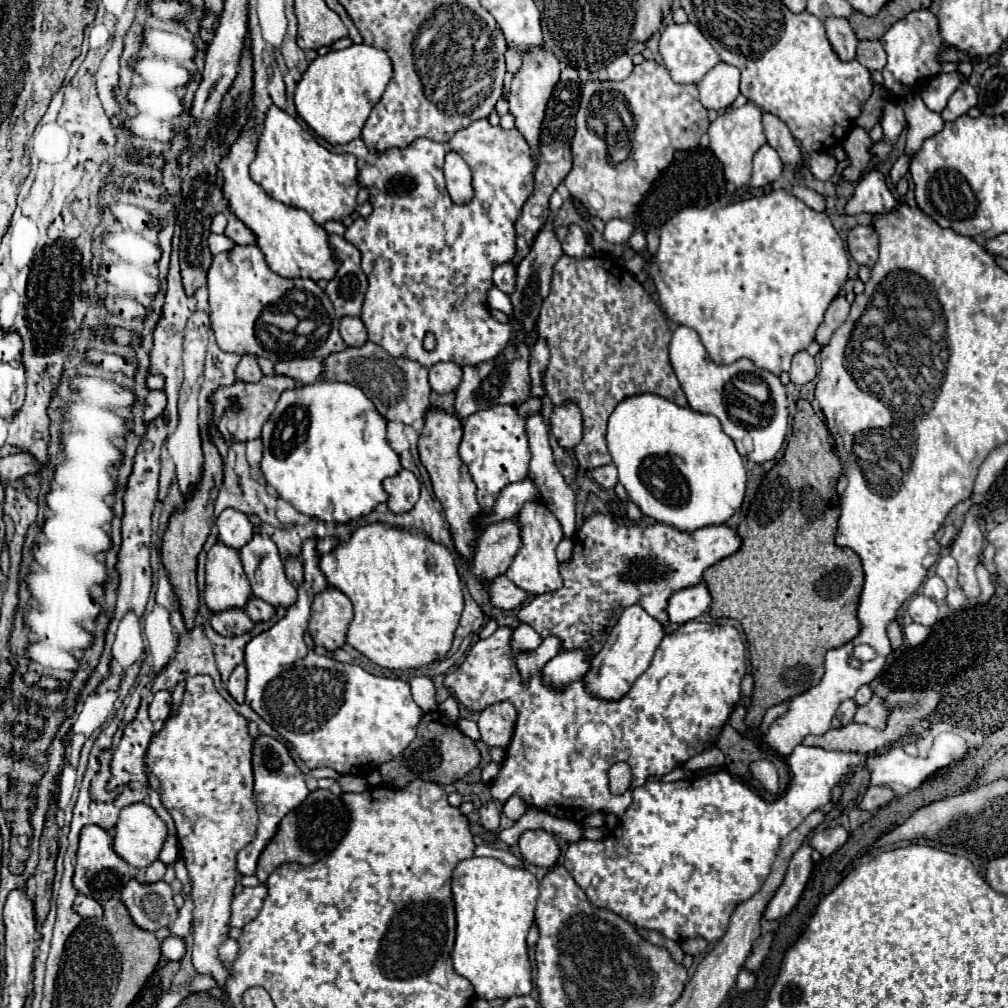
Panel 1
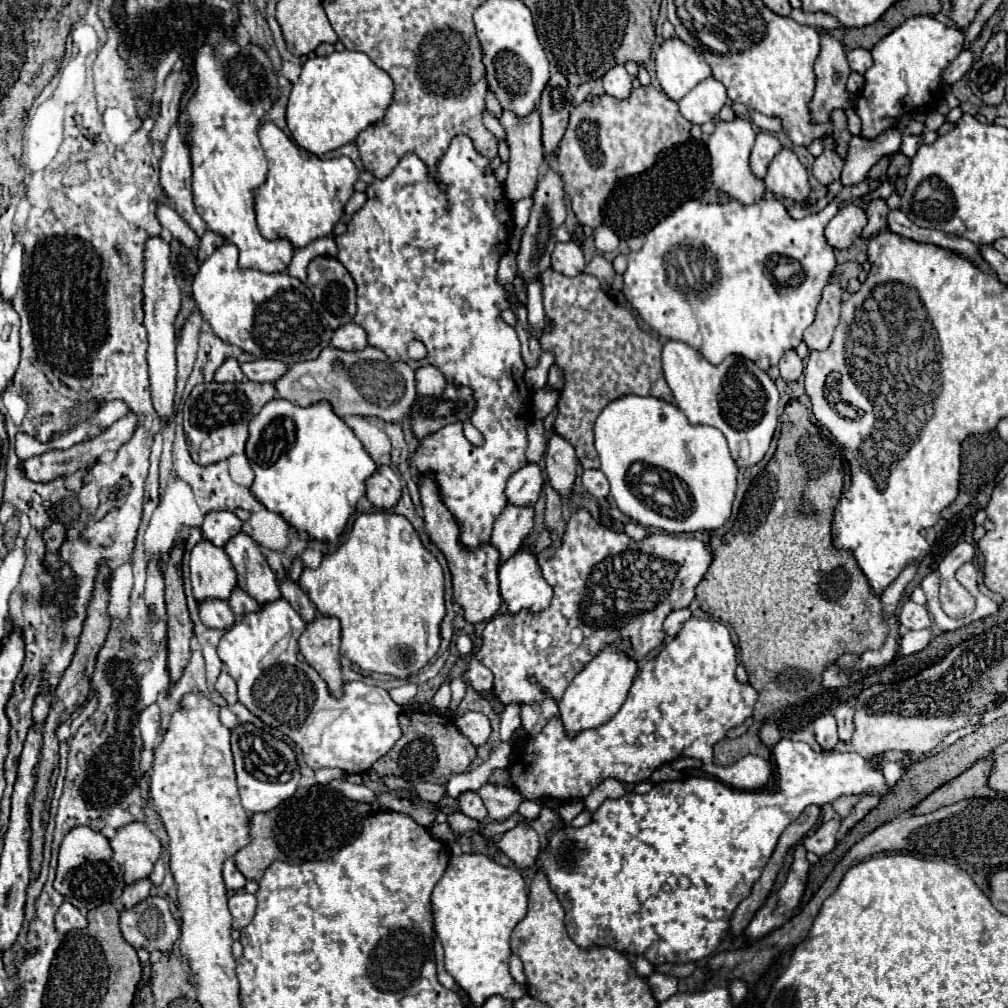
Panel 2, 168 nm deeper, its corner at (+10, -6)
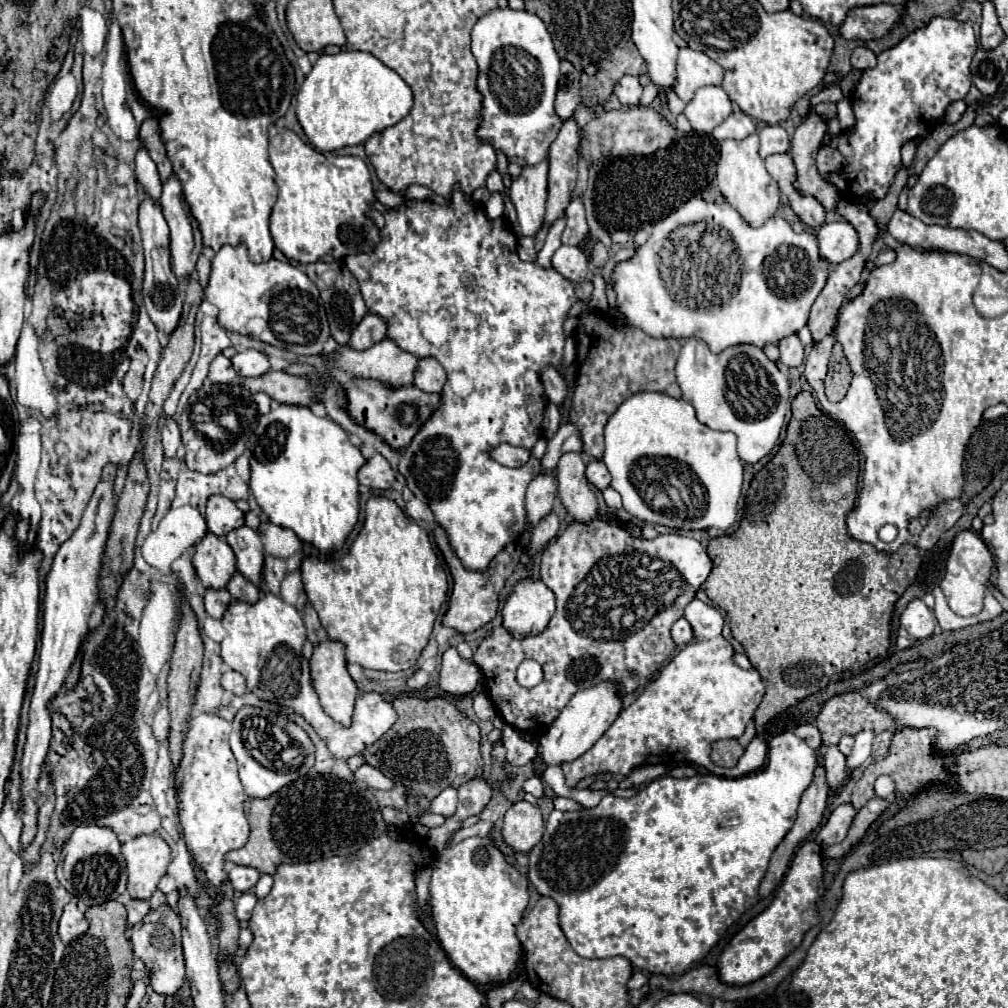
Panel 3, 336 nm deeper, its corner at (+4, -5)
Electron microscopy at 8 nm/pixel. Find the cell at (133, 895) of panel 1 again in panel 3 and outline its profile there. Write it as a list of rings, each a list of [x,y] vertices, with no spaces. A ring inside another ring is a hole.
[[[169,904],[151,910],[139,924],[129,930],[129,940],[133,944],[133,952],[137,958],[145,962],[151,970],[151,986],[155,992],[173,996],[185,982],[185,962],[183,962],[183,948],[181,948],[181,920],[173,912]]]

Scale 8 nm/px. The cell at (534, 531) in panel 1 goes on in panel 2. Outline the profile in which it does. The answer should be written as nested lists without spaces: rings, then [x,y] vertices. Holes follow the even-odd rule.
[[[521,549],[501,565],[499,591],[507,603],[509,615],[517,615],[521,611],[541,613],[549,607],[553,597],[553,589],[543,579],[531,549]]]

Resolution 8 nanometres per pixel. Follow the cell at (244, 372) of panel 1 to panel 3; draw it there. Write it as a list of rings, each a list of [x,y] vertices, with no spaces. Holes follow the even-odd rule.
[[[219,354],[215,358],[215,362],[211,362],[209,378],[211,378],[211,382],[217,382],[217,384],[229,384],[229,382],[233,382],[237,378],[237,372],[233,370],[231,360],[225,358],[223,354]]]

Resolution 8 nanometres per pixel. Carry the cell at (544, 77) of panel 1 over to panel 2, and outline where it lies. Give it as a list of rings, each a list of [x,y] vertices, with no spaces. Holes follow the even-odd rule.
[[[503,111],[501,125],[507,131],[507,143],[509,143],[509,151],[511,151],[509,175],[507,175],[507,181],[505,181],[505,197],[511,203],[517,203],[517,201],[533,195],[533,191],[537,187],[537,179],[539,179],[539,167],[543,167],[543,159],[545,159],[545,151],[543,151],[543,143],[541,143],[539,111],[533,111],[525,119],[519,119],[511,111]]]

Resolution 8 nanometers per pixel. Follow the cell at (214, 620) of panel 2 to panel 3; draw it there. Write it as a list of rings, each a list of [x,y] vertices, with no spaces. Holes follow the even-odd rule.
[[[209,588],[209,590],[205,592],[203,600],[205,600],[205,610],[207,610],[207,614],[209,614],[211,618],[215,618],[215,620],[221,620],[223,614],[227,612],[229,604],[231,604],[231,594],[227,594],[227,590],[211,590],[211,588]]]

